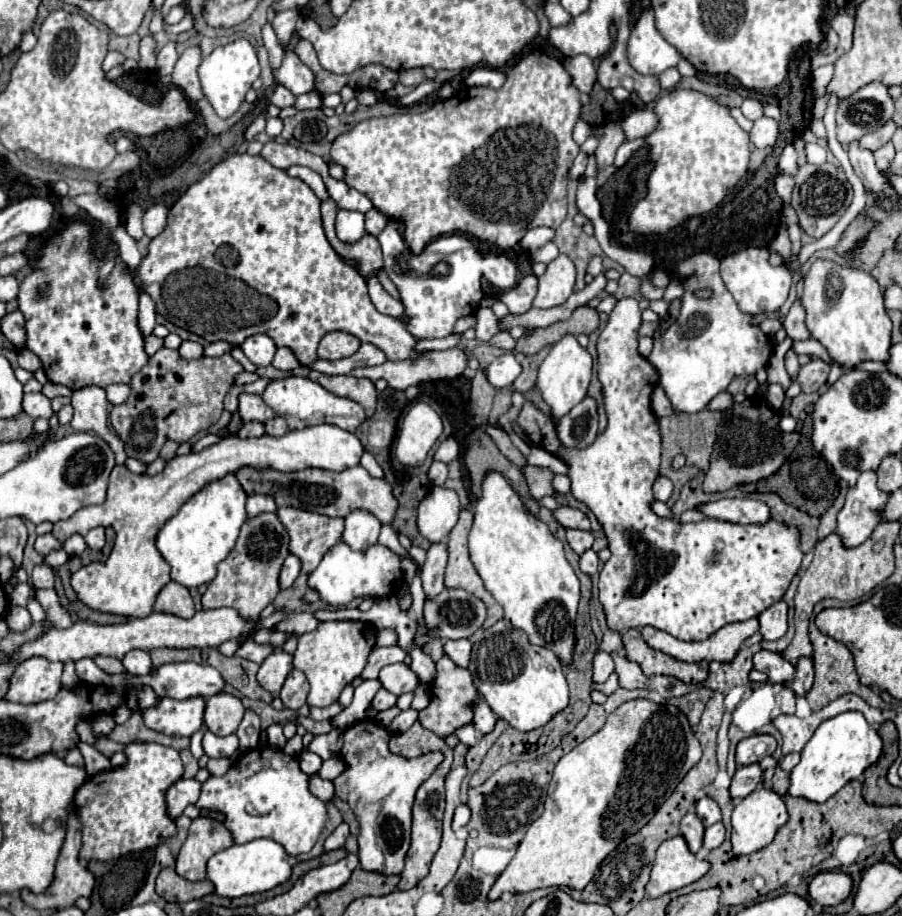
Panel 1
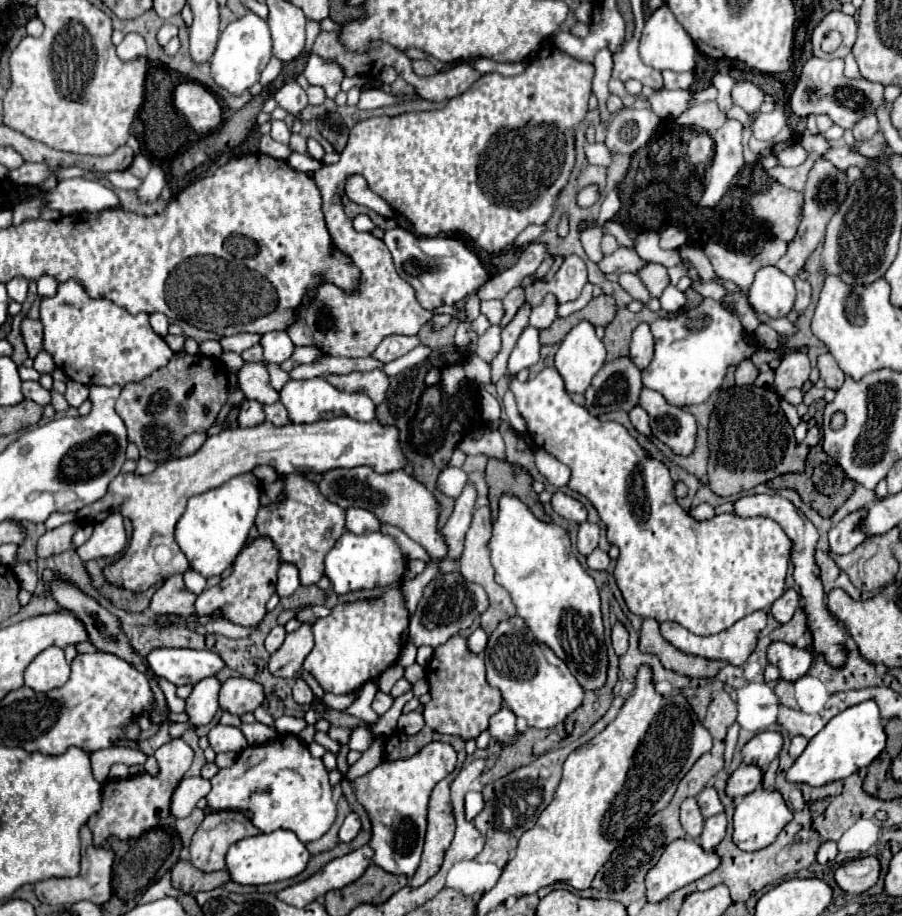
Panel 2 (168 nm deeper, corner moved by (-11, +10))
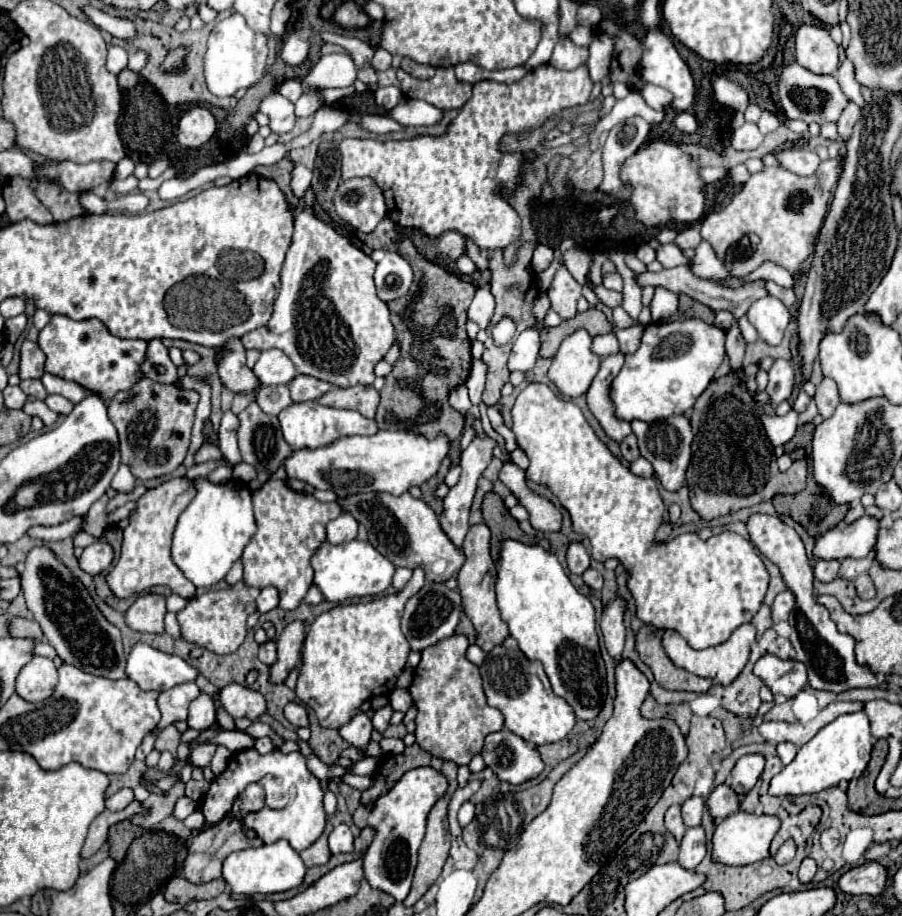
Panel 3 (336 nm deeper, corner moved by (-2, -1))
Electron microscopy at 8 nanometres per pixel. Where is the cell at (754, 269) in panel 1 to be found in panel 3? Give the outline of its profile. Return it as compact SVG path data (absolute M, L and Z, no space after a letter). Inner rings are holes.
M765 296L753 302L753 306L747 310L747 320L757 328L759 336L767 344L779 344L789 324L789 310L779 298Z

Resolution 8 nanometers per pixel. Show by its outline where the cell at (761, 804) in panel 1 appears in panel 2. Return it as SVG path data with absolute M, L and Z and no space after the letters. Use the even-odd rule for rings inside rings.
M758 789L742 799L736 801L736 811L734 811L734 831L732 831L732 841L738 849L742 851L758 851L768 847L770 843L774 843L774 839L778 837L778 833L784 829L784 825L792 819L792 811L786 807L782 795L778 791L766 791L766 789Z

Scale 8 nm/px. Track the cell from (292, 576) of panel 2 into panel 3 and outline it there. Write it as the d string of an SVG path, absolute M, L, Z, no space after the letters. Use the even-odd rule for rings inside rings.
M267 586L261 590L259 598L257 598L257 608L259 612L269 612L273 608L279 606L279 594L277 594L277 588L275 586Z

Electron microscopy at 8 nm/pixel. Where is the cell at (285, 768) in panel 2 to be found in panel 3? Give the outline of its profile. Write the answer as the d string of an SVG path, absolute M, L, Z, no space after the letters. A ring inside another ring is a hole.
M253 748L251 750L241 750L235 752L227 764L227 770L221 772L219 776L215 776L215 780L211 782L209 792L205 794L205 798L201 800L201 812L205 816L205 822L209 826L217 824L233 806L233 800L245 790L247 784L251 782L261 782L263 778L281 780L281 791L287 791L287 804L275 804L275 806L265 806L263 810L249 814L245 820L251 820L251 830L265 842L265 844L273 844L281 838L285 838L293 850L301 852L305 848L309 848L325 830L325 810L323 810L323 790L319 786L319 780L309 772L307 768L307 760L301 752L289 752L283 754L278 748L272 752L261 756L257 754Z

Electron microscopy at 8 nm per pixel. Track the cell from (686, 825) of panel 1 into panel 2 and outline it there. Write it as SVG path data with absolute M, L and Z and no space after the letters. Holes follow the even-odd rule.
M694 797L684 799L684 803L680 805L680 823L682 823L684 831L688 833L688 837L692 837L692 839L698 839L698 835L702 833L704 819L700 815L700 809L698 809Z

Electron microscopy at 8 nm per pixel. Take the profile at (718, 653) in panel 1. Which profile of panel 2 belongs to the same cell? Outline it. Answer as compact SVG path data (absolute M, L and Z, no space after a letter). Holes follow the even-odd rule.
M754 611L754 613L746 615L744 619L736 621L730 629L726 629L726 631L718 633L718 635L710 635L710 637L694 635L688 629L684 629L682 625L672 623L672 621L662 623L660 631L662 631L662 635L664 635L666 641L670 641L674 647L678 647L680 651L684 651L688 655L698 655L698 657L704 657L704 659L720 659L720 661L728 661L730 665L742 665L750 657L750 653L754 651L758 633L764 627L766 627L766 611Z

